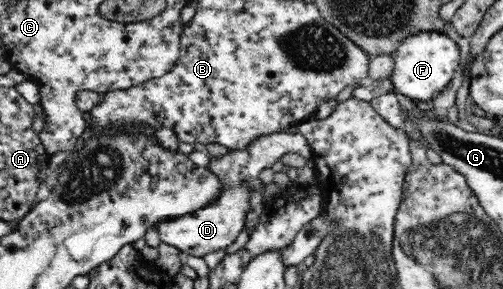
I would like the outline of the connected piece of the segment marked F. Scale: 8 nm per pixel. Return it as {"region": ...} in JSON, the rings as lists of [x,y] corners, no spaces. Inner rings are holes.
{"region":[[[444,31],[412,34],[404,38],[392,55],[395,62],[390,74],[393,90],[417,102],[435,99],[452,80],[456,68],[460,65],[460,47]]]}

